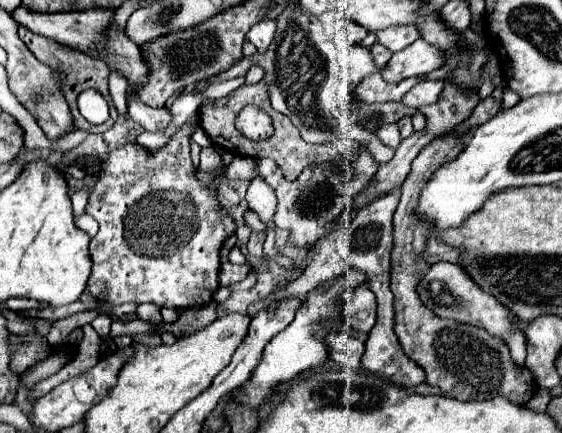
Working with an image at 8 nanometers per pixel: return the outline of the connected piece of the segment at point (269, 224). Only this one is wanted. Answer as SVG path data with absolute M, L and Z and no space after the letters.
M261 176L253 178L249 182L249 188L247 188L247 202L253 210L257 210L261 222L265 224L265 234L267 234L267 240L265 240L265 256L267 258L275 258L283 268L287 270L293 270L297 264L289 258L283 258L283 256L277 256L275 252L275 224L273 224L273 212L277 210L277 198L273 196L273 188L269 188L269 184L265 184L265 180L261 180Z

